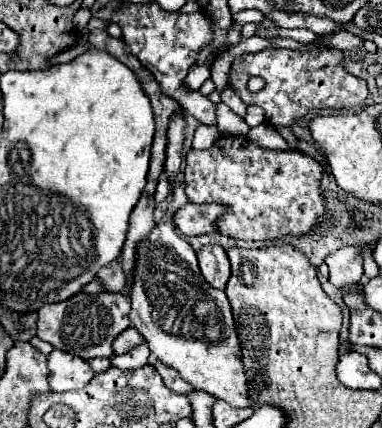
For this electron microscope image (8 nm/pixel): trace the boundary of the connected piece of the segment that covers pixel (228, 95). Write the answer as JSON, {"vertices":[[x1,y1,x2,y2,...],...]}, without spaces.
{"vertices":[[226,87,226,89,222,91,222,101,224,101,226,105,230,105,230,107,236,111,238,117,244,117,244,115,246,115,246,105,244,105,242,99,232,91,232,87]]}

